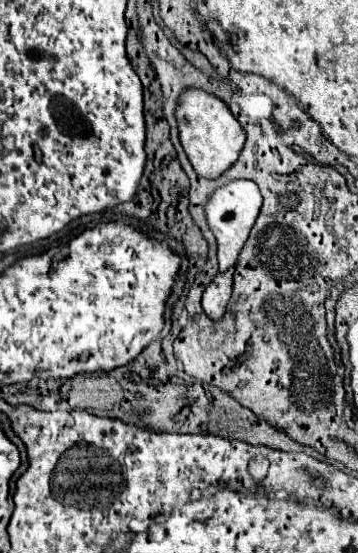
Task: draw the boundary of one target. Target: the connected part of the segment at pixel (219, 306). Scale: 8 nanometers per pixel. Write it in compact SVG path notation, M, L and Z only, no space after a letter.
M231 267L225 273L219 273L203 293L203 309L207 317L213 321L219 321L227 311L227 303L231 299L233 289L233 271L235 267Z

